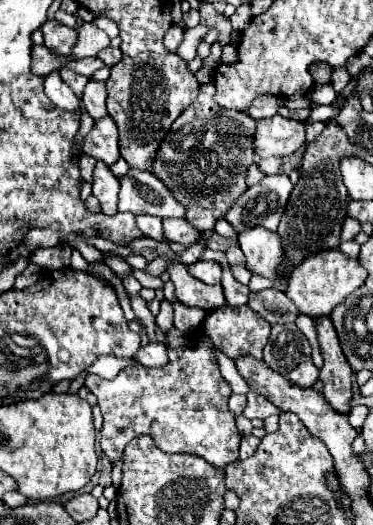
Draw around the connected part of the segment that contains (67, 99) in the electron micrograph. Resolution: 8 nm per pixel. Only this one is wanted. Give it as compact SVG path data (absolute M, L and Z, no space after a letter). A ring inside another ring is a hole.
M51 71L45 77L45 95L63 111L81 111L81 101L75 93L61 81L59 71Z

